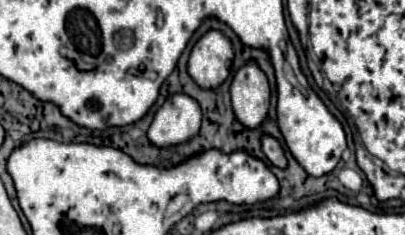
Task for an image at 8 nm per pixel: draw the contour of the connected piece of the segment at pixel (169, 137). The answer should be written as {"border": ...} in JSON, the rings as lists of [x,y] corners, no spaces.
{"border":[[[172,95],[156,111],[148,139],[156,147],[176,147],[198,135],[200,123],[200,105],[188,95]]]}

